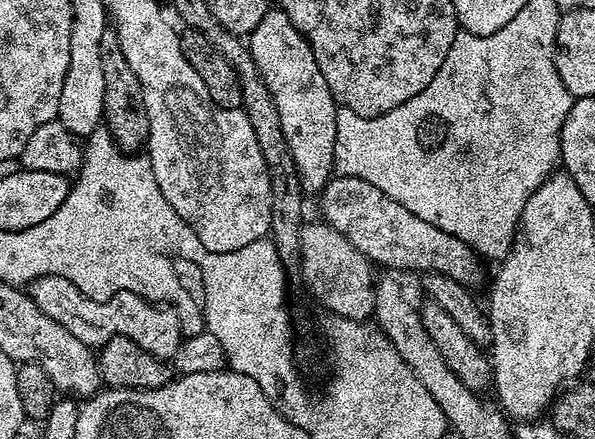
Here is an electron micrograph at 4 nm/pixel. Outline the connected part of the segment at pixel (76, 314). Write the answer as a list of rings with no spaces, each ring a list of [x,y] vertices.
[[[43,276],[32,281],[30,295],[46,318],[54,318],[54,322],[66,326],[78,342],[87,344],[93,350],[110,342],[110,338],[121,336],[130,338],[130,342],[138,342],[138,346],[154,354],[154,358],[168,362],[178,350],[181,340],[185,339],[178,314],[171,306],[161,306],[133,292],[117,292],[109,300],[91,300],[78,290],[78,286],[74,286],[74,282],[61,276]]]

